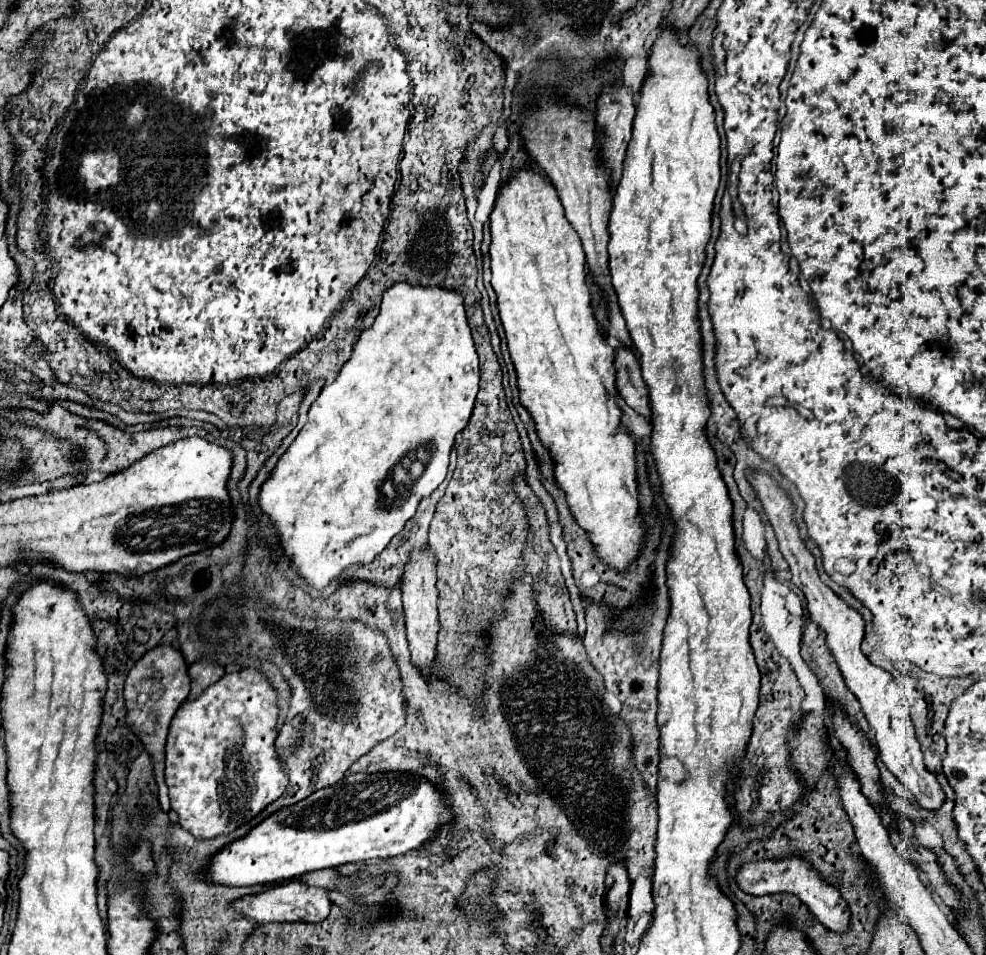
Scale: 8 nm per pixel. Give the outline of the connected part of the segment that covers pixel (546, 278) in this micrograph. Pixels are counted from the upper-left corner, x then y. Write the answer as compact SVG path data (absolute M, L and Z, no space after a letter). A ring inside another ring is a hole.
M522 169L516 171L514 177L502 187L502 191L498 193L494 211L490 215L492 221L492 245L490 245L490 257L492 257L492 287L498 295L498 309L500 309L500 319L506 331L506 339L508 339L508 349L516 367L516 375L518 375L518 387L520 387L520 403L528 409L528 413L532 415L532 419L536 421L536 429L538 435L542 439L542 443L550 449L554 461L556 461L556 481L562 487L562 491L566 493L566 501L570 505L570 511L574 513L578 525L582 529L588 531L588 537L592 539L592 543L598 547L600 557L610 563L616 569L626 569L628 563L638 555L640 543L642 543L642 521L638 519L638 491L636 491L636 459L634 459L634 439L628 435L626 427L620 421L620 409L616 405L616 387L614 387L614 349L608 345L608 341L598 333L598 325L594 321L592 309L590 309L590 293L586 287L586 257L584 257L584 249L580 245L580 237L578 233L572 229L572 225L568 223L562 203L558 199L558 193L554 189L554 185L540 173L532 171L532 169Z

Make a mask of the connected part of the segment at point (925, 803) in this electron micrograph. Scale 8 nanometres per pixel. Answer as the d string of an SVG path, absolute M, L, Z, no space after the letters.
M748 473L752 485L756 487L764 511L768 515L768 521L772 523L778 543L780 543L780 551L784 555L784 559L790 565L790 573L792 573L792 583L796 587L800 587L806 595L806 603L808 603L808 611L810 611L810 619L816 621L824 631L826 631L826 645L832 651L838 669L844 675L846 687L858 697L862 711L874 731L874 739L876 745L880 749L880 759L882 763L896 775L896 779L906 785L914 797L918 799L918 805L934 811L942 805L944 801L944 793L940 789L940 785L936 783L936 777L932 773L926 771L924 763L922 763L922 751L920 751L920 743L914 735L914 725L910 721L910 713L908 713L908 705L902 703L898 687L892 679L890 673L886 673L884 669L872 665L866 655L862 653L860 645L864 639L864 619L858 611L854 611L852 607L848 607L828 585L824 585L816 573L814 567L814 557L806 551L804 541L798 535L798 529L792 521L792 503L786 497L784 491L780 491L776 487L776 483L766 475L766 473Z

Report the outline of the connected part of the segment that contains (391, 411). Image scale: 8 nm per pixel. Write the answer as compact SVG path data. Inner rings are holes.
M396 283L384 291L382 309L380 309L372 329L362 331L362 335L358 337L358 341L352 349L350 359L342 365L338 377L332 383L328 383L322 389L322 393L318 395L318 399L312 403L310 411L308 411L308 421L304 423L304 427L300 429L298 437L288 447L288 451L278 459L270 477L260 487L258 505L260 505L262 513L270 519L270 525L274 527L274 531L280 535L280 549L282 549L284 557L288 559L290 571L296 571L296 575L302 577L306 581L306 585L310 585L312 589L324 591L350 565L354 565L354 567L366 565L366 563L374 561L374 557L378 557L386 549L386 545L392 541L392 537L398 535L404 529L406 521L416 513L418 503L424 497L428 497L444 481L446 471L448 471L448 455L454 445L454 437L470 421L470 415L474 409L474 399L478 393L478 381L480 381L478 355L476 355L472 333L470 333L470 327L466 321L464 299L460 293L444 291L440 287L414 287L408 283Z

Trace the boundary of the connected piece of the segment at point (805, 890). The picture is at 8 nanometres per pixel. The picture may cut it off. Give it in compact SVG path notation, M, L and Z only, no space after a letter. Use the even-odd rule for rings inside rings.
M794 857L794 859L784 859L784 861L756 861L756 863L746 863L738 875L738 885L742 891L750 893L750 895L768 895L768 893L792 893L796 897L800 897L800 901L812 911L812 915L816 915L818 921L822 921L828 929L832 931L844 931L848 929L848 919L850 919L850 911L846 907L846 901L840 897L838 889L834 889L832 885L824 883L818 873L814 873L814 869L804 863L802 859Z

